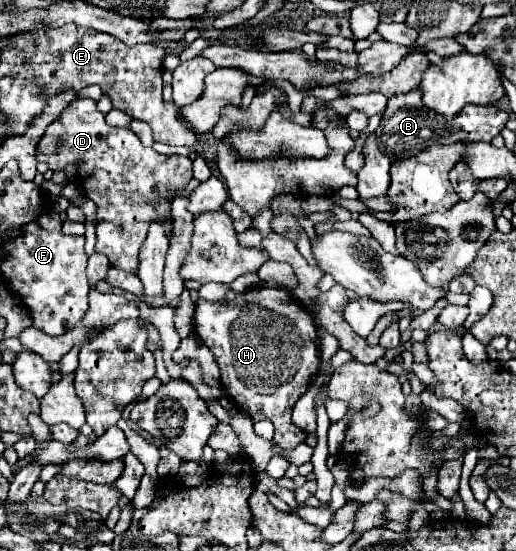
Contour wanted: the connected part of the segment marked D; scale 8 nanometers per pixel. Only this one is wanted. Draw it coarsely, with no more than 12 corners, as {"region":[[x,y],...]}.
{"region":[[91,99],[47,127],[37,161],[77,167],[95,251],[127,273],[157,197],[193,177],[111,127]]}

